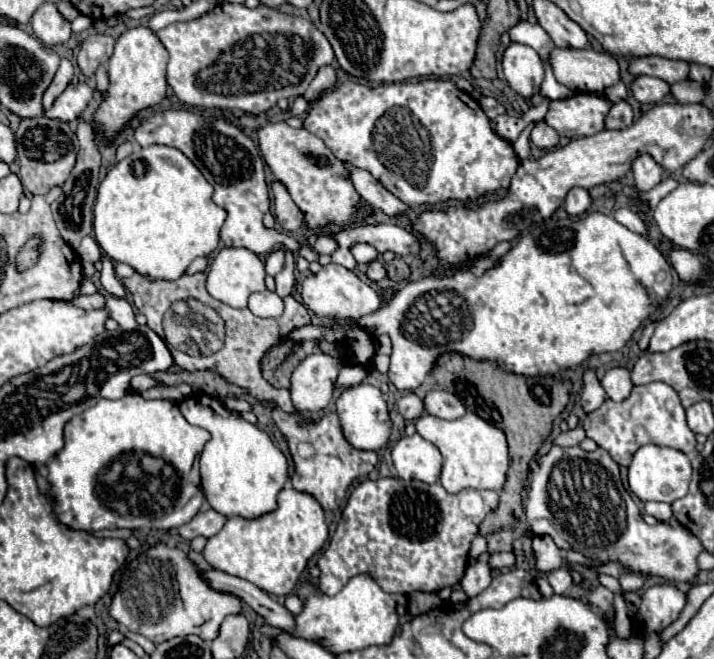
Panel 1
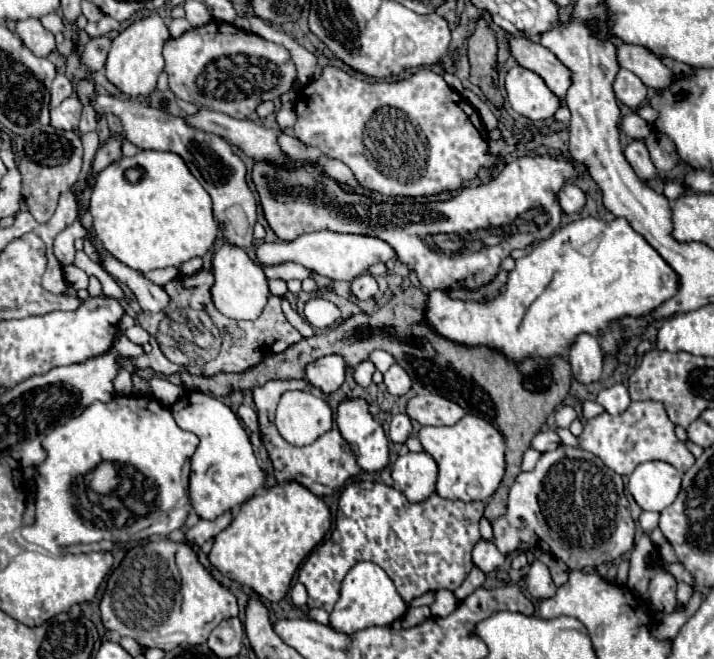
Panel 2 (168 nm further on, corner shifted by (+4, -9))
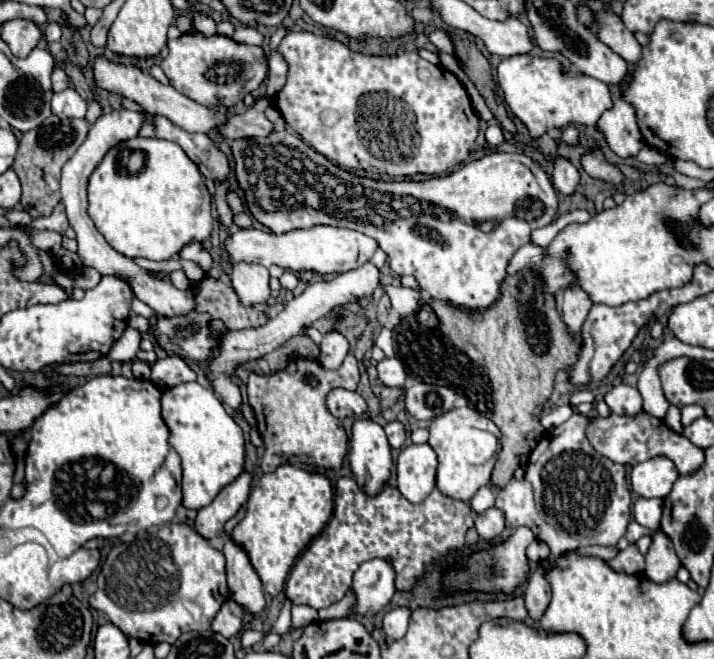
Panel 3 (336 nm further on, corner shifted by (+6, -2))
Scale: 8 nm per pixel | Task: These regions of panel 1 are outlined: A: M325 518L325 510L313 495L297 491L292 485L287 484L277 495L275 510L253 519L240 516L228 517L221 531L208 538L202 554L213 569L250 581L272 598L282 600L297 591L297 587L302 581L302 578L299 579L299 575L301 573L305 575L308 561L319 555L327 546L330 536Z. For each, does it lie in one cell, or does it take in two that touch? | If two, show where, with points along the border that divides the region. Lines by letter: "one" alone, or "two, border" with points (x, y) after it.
A: one

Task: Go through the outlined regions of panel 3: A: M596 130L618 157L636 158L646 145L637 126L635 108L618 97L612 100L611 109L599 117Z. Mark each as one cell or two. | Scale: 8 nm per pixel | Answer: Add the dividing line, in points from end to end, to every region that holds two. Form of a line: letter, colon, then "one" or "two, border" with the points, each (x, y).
A: one

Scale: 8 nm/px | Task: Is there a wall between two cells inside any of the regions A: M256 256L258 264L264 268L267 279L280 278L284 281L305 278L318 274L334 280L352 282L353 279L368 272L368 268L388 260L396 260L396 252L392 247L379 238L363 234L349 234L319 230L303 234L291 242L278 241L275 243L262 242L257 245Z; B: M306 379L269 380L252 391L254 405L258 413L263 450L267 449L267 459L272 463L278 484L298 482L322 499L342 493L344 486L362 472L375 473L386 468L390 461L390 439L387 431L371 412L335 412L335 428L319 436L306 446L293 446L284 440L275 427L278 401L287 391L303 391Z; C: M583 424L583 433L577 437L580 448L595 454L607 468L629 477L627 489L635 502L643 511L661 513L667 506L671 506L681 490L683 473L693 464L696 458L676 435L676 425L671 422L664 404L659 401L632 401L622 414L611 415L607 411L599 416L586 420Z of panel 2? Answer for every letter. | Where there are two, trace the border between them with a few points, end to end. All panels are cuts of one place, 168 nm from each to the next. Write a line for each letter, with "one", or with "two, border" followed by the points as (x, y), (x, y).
A: two, border (264, 269), (267, 266), (287, 261), (297, 261), (314, 272)
B: two, border (335, 428), (339, 430), (356, 463), (363, 471)
C: two, border (682, 473), (666, 461), (653, 459), (643, 461), (629, 476)

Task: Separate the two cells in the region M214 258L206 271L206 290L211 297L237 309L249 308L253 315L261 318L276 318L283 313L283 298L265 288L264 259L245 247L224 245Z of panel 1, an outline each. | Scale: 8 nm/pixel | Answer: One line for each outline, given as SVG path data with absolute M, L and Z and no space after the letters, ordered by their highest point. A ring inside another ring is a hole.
M221 245L220 251L214 258L206 271L206 290L214 299L237 309L248 308L250 296L266 290L265 276L267 273L264 259L260 259L250 249Z
M265 290L254 293L248 300L248 308L253 315L261 318L276 318L283 313L283 298L277 293Z

